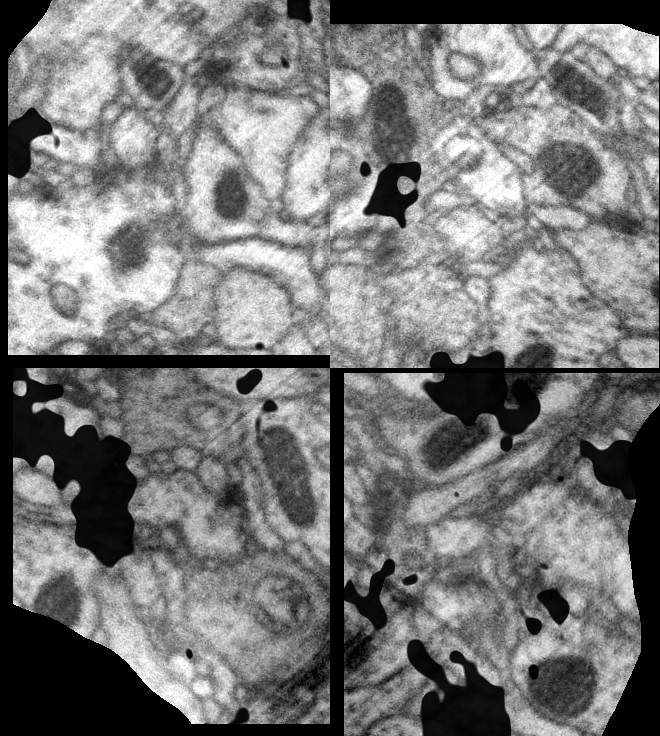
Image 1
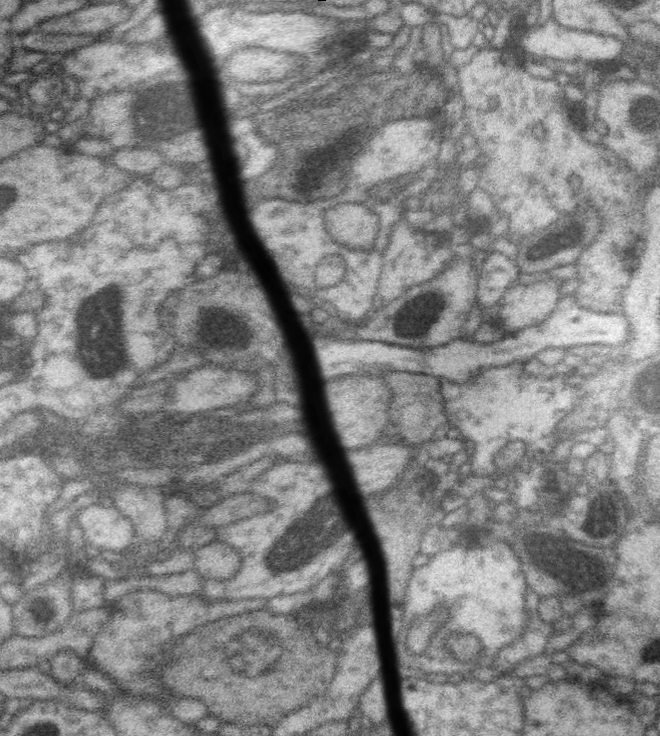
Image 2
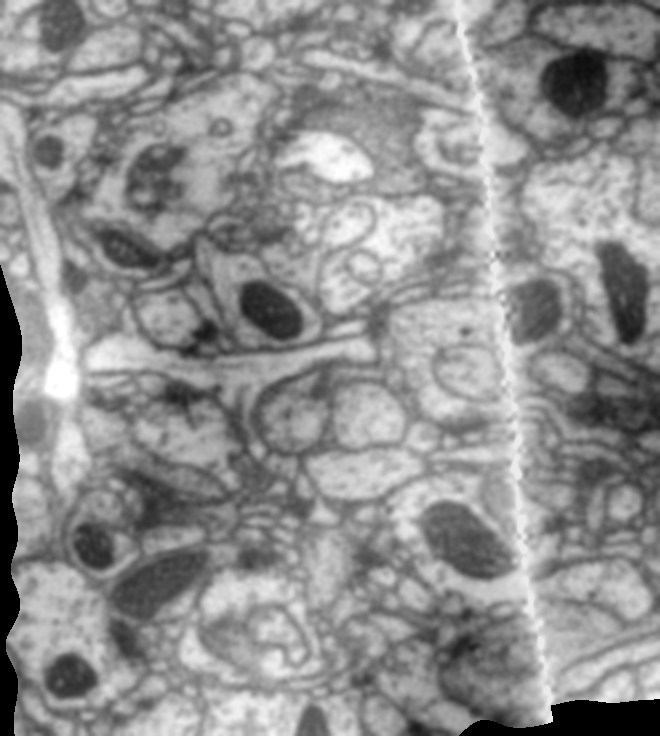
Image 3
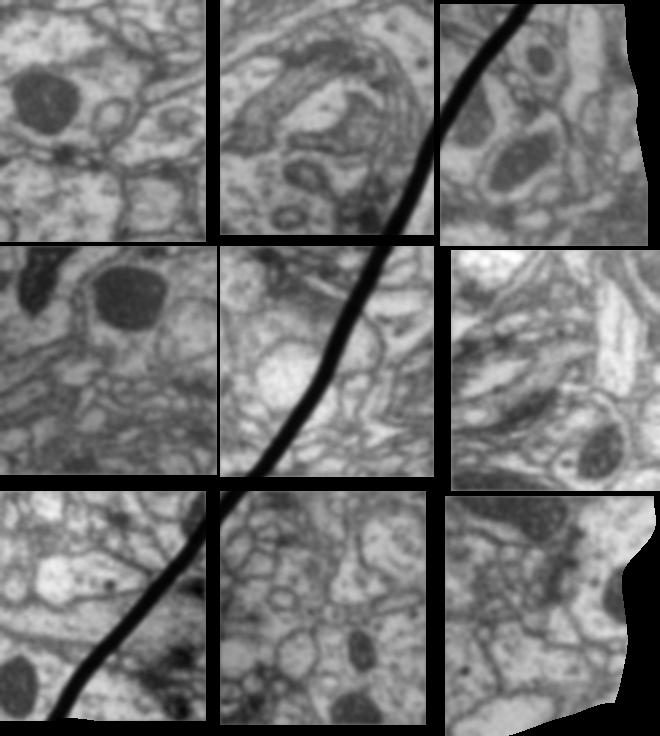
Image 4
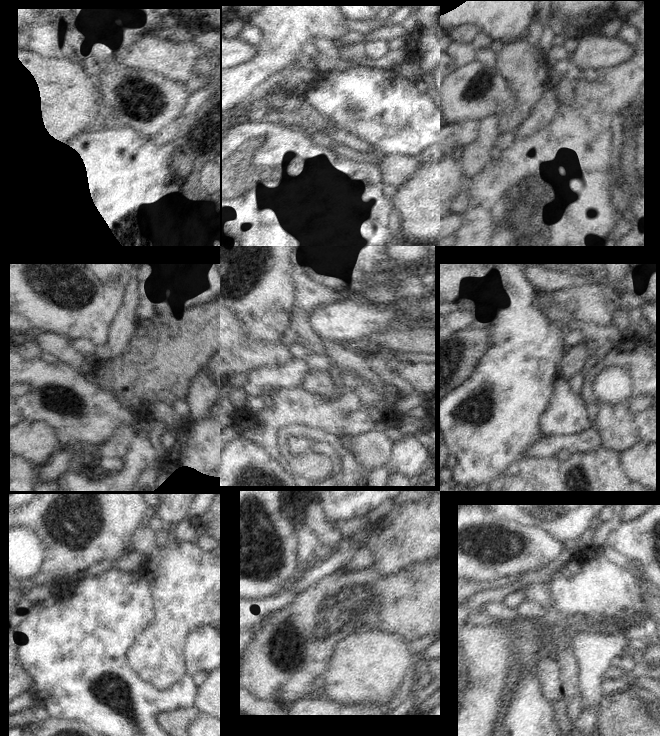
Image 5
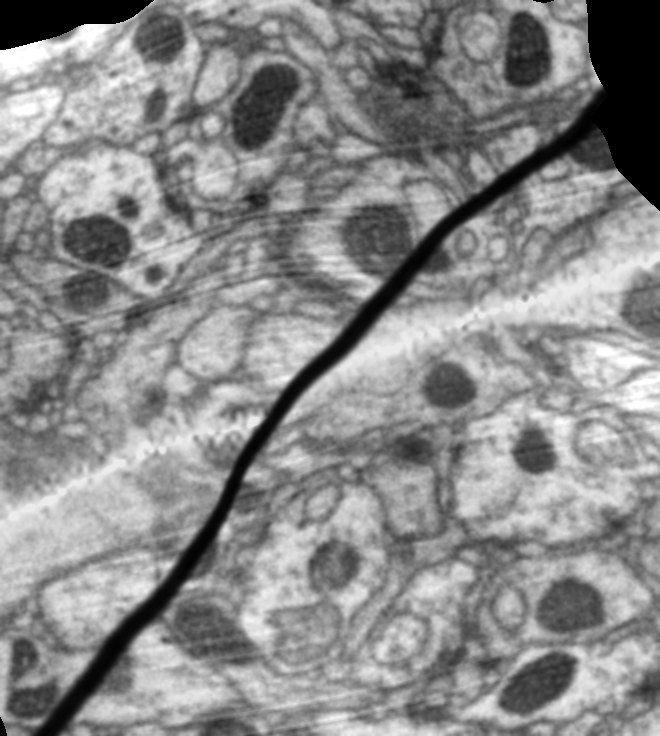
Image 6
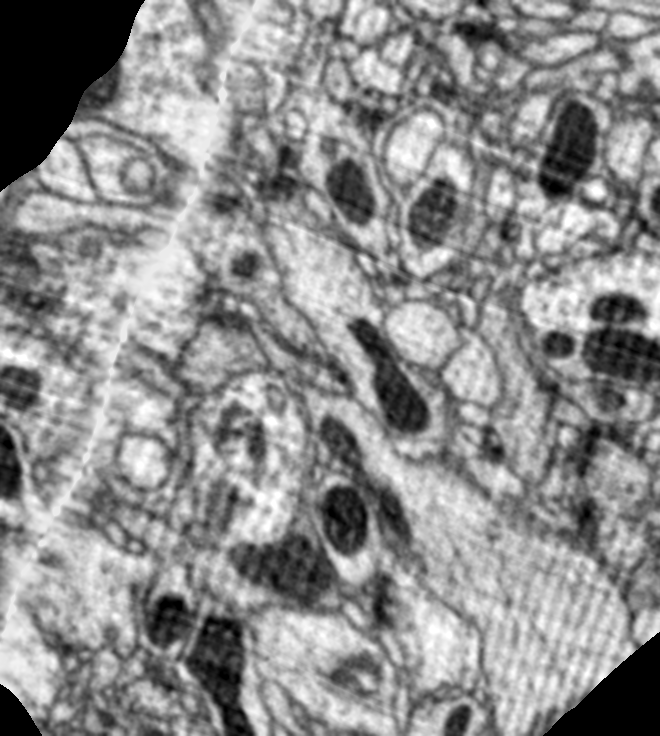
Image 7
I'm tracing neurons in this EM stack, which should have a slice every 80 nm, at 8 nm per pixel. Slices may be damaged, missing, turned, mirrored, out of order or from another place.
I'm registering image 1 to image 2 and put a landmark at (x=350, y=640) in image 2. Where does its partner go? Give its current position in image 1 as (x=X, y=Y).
(x=190, y=550)

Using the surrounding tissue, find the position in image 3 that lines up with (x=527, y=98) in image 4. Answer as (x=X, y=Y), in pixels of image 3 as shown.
(x=77, y=184)

